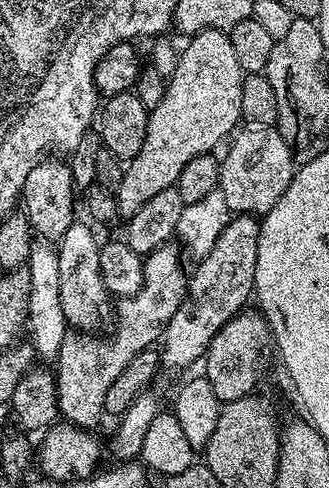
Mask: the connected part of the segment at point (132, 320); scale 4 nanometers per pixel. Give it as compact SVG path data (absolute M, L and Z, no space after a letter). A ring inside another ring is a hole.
M170 241L144 256L143 286L131 299L121 299L118 307L116 304L117 329L113 339L101 341L93 339L97 337L86 338L89 340L77 359L61 357L56 360L57 409L62 420L75 427L96 428L96 423L105 415L105 398L107 389L111 389L111 381L127 369L135 356L150 350L164 335L171 317L175 317L175 309L179 309L189 289L187 271L181 268L181 255L176 246L176 242Z

